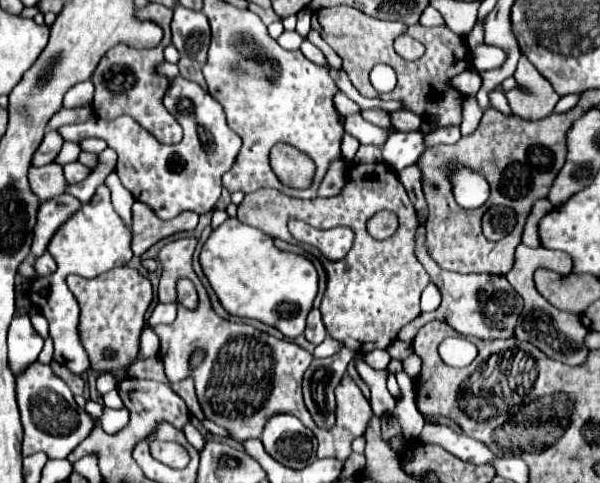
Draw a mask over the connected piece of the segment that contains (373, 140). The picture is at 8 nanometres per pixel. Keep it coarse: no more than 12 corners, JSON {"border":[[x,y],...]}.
{"border":[[360,113],[346,117],[344,129],[360,143],[382,147],[390,131],[370,125]]}

